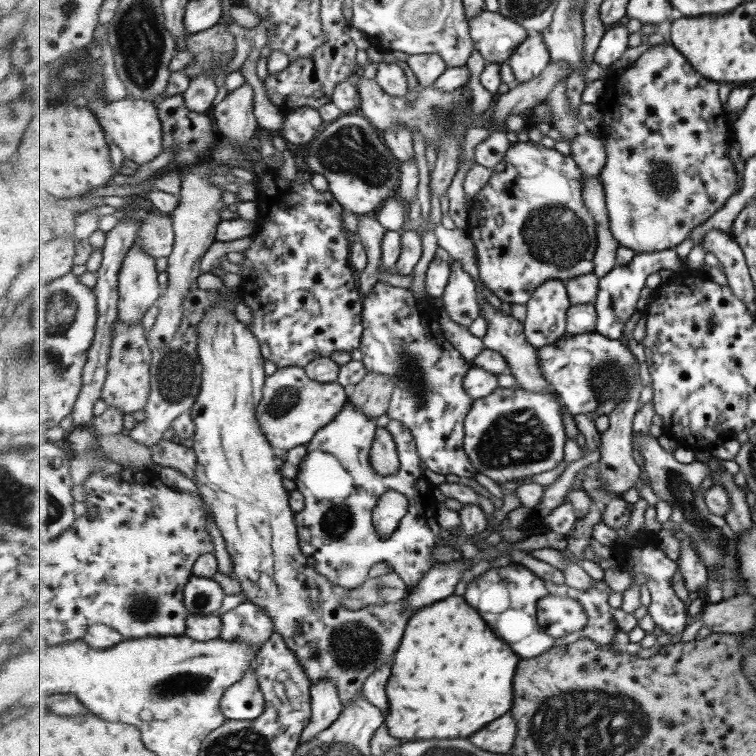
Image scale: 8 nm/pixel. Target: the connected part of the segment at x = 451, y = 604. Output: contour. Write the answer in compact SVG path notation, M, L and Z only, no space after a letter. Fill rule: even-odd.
M453 594L447 600L419 610L409 620L401 648L395 654L393 676L387 686L391 710L385 723L389 734L409 742L469 738L513 708L513 678L519 660L521 658L511 650L511 646L497 638L479 612L467 604L464 595Z

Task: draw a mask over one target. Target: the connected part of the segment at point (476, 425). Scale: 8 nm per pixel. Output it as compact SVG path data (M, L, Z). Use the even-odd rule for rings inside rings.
M517 382L516 387L499 387L493 394L477 399L465 419L464 449L478 473L484 474L498 484L515 482L527 476L535 476L553 470L565 458L565 432L562 401L555 393L527 390Z

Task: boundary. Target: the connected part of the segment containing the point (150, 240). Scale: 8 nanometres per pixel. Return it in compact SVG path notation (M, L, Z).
M151 209L142 216L137 241L156 259L168 257L174 251L176 241L172 216Z

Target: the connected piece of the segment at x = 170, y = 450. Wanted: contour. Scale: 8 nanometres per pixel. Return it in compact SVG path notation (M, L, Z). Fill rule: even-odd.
M173 439L161 440L157 446L151 446L153 462L159 466L169 466L179 471L183 476L191 479L195 484L198 481L198 460L193 447L181 444Z

